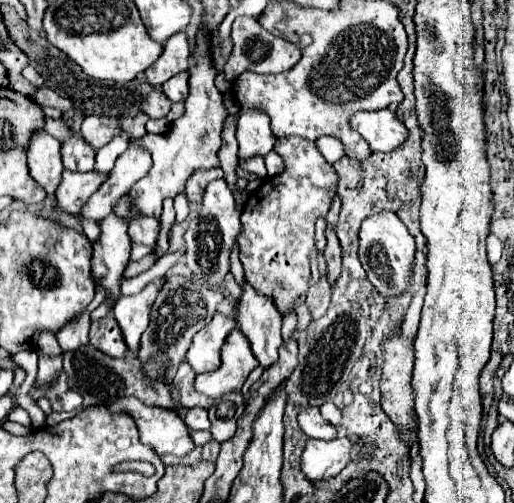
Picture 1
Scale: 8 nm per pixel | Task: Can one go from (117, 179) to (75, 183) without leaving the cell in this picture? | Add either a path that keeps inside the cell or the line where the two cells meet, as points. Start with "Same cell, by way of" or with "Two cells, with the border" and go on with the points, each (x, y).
Two cells, with the border (79, 214), (81, 205), (84, 205), (85, 201), (88, 201), (88, 198), (102, 185), (102, 182), (106, 181), (107, 175)

